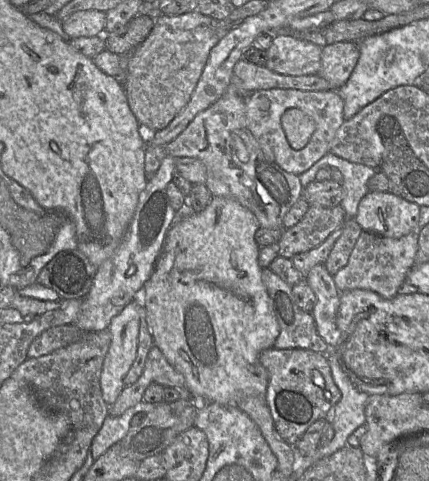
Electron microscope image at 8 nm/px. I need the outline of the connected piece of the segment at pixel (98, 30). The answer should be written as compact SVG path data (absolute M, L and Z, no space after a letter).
M76 11L61 21L64 32L71 38L93 37L104 34L106 12Z

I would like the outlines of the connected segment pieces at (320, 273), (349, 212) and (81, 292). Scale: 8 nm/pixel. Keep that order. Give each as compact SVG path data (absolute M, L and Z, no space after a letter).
M325 264L315 265L304 277L316 296L312 311L318 334L331 348L338 346L341 332L336 319L340 306L340 294L333 276L326 270Z
M332 153L322 157L323 162L329 162L329 167L338 169L344 178L342 187L344 198L340 205L344 209L347 219L352 219L358 212L360 200L369 192L368 180L372 178L377 169L349 162Z
M76 248L54 256L43 267L36 282L54 290L61 299L83 299L92 286L96 270Z

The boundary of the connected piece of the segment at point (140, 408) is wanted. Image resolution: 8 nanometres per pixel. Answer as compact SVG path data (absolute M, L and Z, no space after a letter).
M141 401L135 406L127 409L120 416L108 414L91 443L91 454L94 460L97 460L114 444L119 443L129 432L130 421L133 416L139 412L149 413L156 408L157 404Z

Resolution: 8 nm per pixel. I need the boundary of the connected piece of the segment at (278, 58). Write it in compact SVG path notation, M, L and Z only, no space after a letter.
M275 33L266 50L265 66L273 72L289 76L317 74L321 67L322 47L290 34Z

